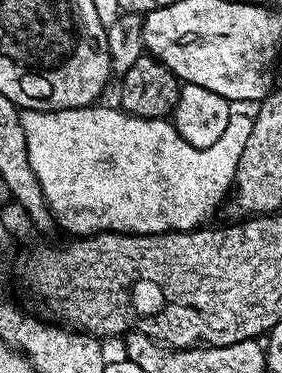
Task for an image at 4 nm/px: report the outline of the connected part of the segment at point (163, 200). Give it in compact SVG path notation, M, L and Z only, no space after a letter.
M92 106L90 108L74 108L73 110L57 110L56 112L28 112L24 111L22 113L21 119L23 122L23 129L25 130L25 142L27 143L27 153L29 154L29 166L37 174L37 182L41 182L41 190L45 194L47 199L47 204L51 208L51 215L56 221L63 220L63 224L72 233L70 234L75 238L86 238L95 235L96 232L131 232L135 236L152 236L153 234L161 234L162 232L193 232L196 228L206 225L207 220L215 212L215 207L222 202L223 199L228 199L229 193L233 188L233 181L235 175L237 174L237 164L241 158L241 150L245 146L245 142L249 142L249 134L251 133L251 125L253 123L252 117L239 116L239 114L232 114L229 118L229 126L225 126L225 134L221 134L221 138L217 138L213 142L213 146L208 148L194 148L189 146L189 142L185 142L185 138L181 138L181 134L176 130L174 123L170 119L160 118L157 120L146 120L145 118L137 118L136 116L130 116L127 112L124 112L122 108L118 106L112 106L112 108L99 108L100 106Z

